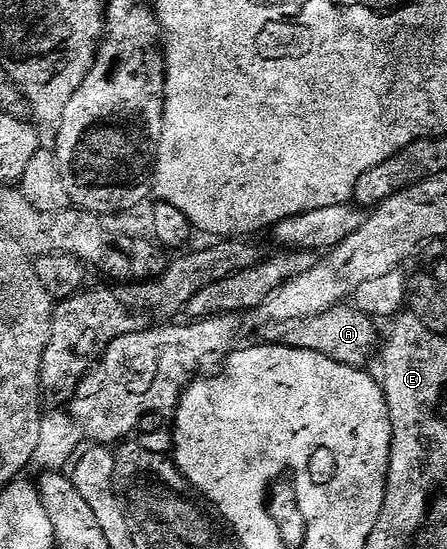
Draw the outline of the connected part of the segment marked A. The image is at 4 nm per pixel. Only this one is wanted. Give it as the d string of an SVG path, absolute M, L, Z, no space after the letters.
M353 304L333 306L326 312L320 312L307 318L280 320L279 322L270 320L265 324L267 326L263 328L261 338L263 343L311 350L337 362L343 362L346 366L365 367L371 361L370 353L375 353L380 342L378 330L374 327L377 326L375 319L360 312Z

